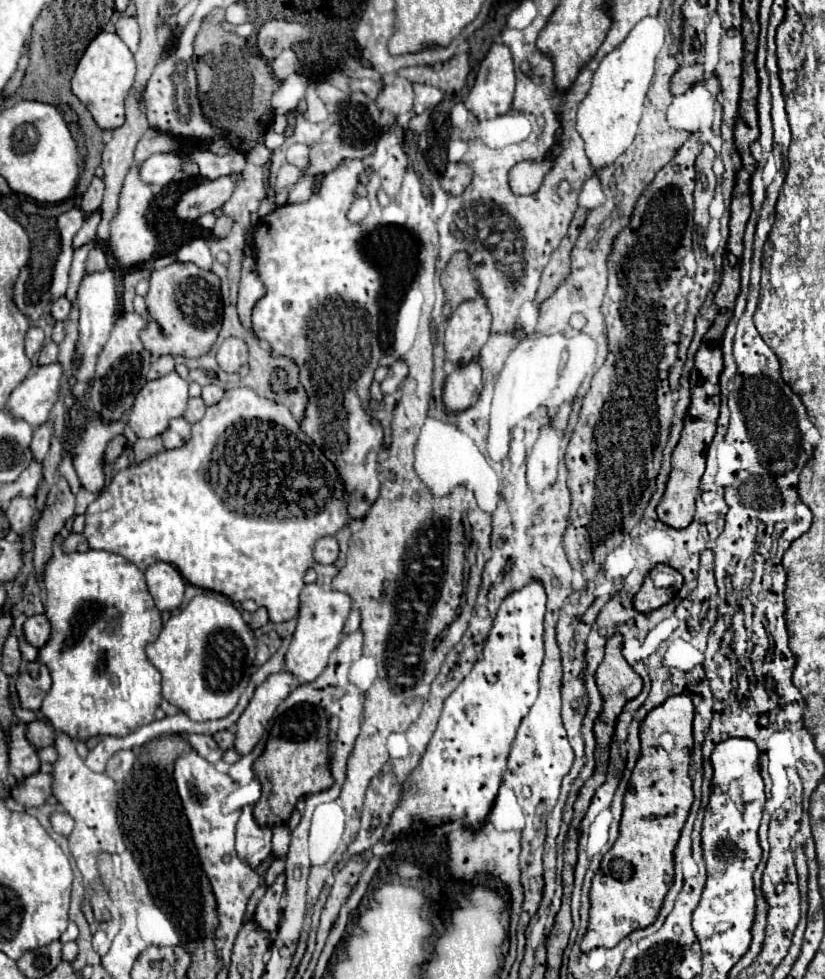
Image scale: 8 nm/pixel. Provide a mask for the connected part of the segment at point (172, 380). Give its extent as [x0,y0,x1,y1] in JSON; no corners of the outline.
[128,372,188,438]

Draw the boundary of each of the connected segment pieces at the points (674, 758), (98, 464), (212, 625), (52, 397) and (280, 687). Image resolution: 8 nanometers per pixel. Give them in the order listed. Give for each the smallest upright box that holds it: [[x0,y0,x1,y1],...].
[[580,694,694,952],[74,412,124,492],[146,592,254,720],[6,362,62,428],[234,672,294,754]]

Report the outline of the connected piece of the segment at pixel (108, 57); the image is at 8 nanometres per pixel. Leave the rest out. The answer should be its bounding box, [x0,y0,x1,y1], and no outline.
[72,32,134,130]

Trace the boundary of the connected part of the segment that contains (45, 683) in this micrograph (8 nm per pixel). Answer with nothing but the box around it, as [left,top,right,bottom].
[16,662,52,710]

